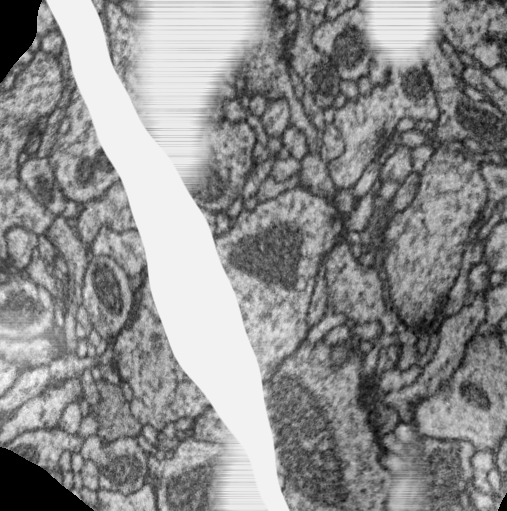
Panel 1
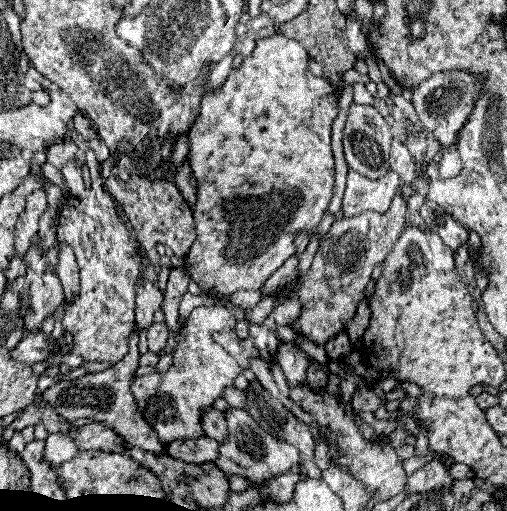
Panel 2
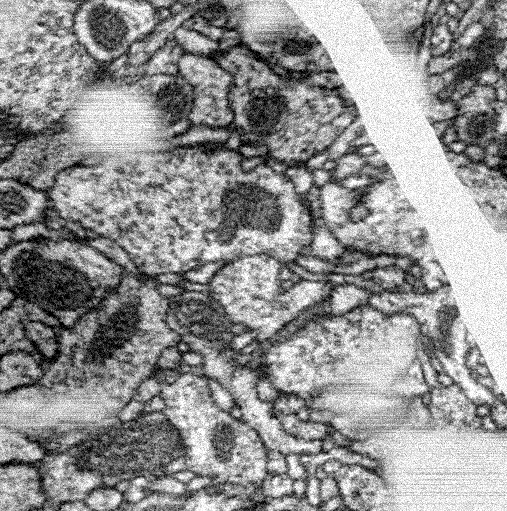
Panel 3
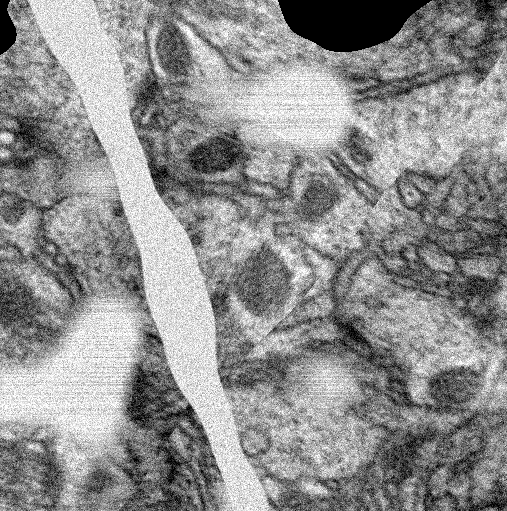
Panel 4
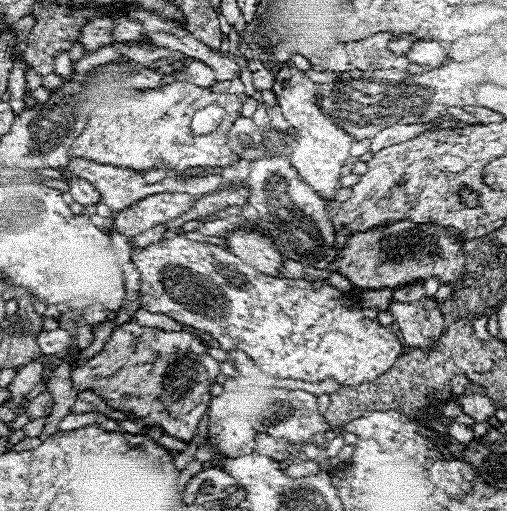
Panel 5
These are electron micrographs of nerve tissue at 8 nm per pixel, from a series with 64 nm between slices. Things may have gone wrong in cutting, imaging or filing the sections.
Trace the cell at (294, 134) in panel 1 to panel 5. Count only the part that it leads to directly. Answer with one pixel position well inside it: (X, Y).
(95, 314)

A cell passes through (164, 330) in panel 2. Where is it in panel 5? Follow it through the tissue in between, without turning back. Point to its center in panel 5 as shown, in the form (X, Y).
(81, 192)

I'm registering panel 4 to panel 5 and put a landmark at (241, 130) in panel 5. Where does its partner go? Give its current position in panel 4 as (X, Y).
(197, 432)

